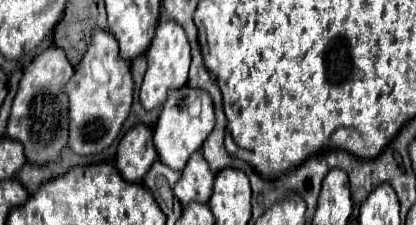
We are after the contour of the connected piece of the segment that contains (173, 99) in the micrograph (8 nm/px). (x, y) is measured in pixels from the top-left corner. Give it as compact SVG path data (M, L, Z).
M187 85L177 91L171 91L169 99L163 103L163 111L157 119L155 135L153 135L153 143L159 153L159 159L167 167L181 171L187 165L191 153L201 149L203 141L213 131L213 127L215 127L215 111L213 111L211 97L205 91L191 89Z

